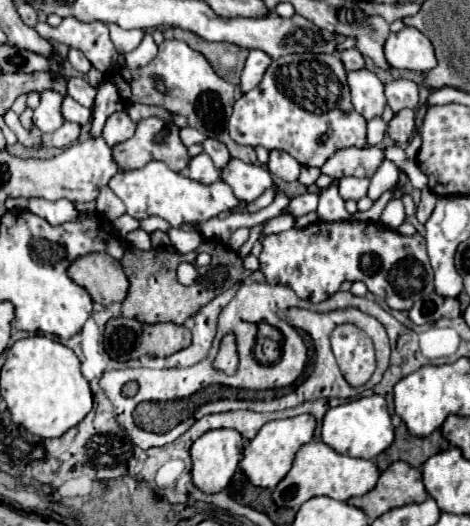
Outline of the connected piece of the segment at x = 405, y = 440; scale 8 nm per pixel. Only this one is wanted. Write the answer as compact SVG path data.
M400 423L396 427L394 443L376 457L376 465L380 471L384 471L392 461L406 461L412 467L422 467L422 463L428 457L440 453L446 447L448 447L448 441L442 437L440 431L434 431L428 437L414 437L408 433L406 425Z

